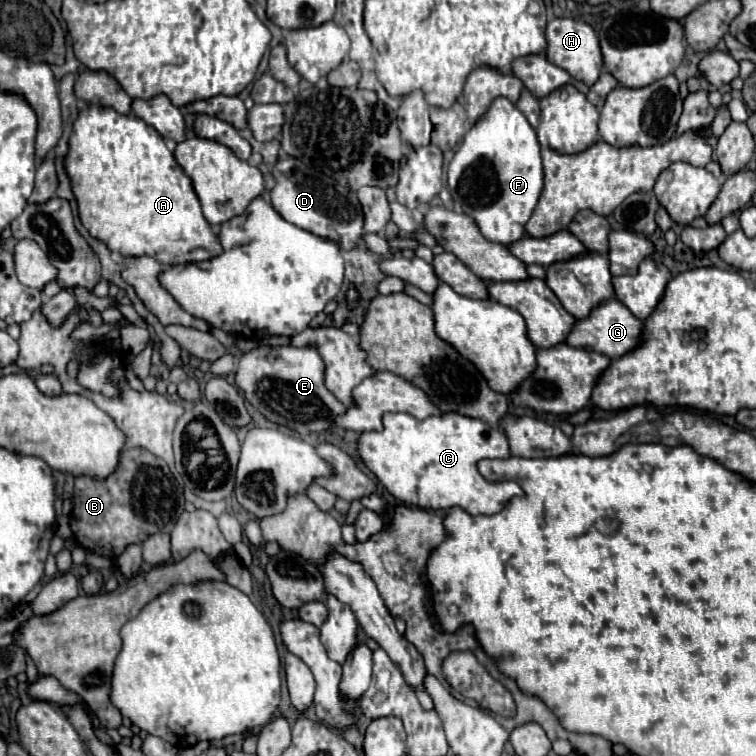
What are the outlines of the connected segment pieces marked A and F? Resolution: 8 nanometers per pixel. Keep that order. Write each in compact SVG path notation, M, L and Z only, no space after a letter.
M87 105L73 123L71 151L65 161L71 177L71 187L79 203L79 217L85 229L101 239L111 251L123 257L149 255L159 259L165 267L177 263L197 263L223 253L219 237L201 213L201 203L193 189L191 179L179 167L173 151L167 149L163 137L149 127L143 119L133 115L121 115L109 107Z
M497 97L489 111L463 137L463 143L449 163L449 189L461 211L477 221L481 233L489 241L511 245L525 235L525 223L531 217L543 189L543 167L537 133L529 125L527 117L509 99Z

